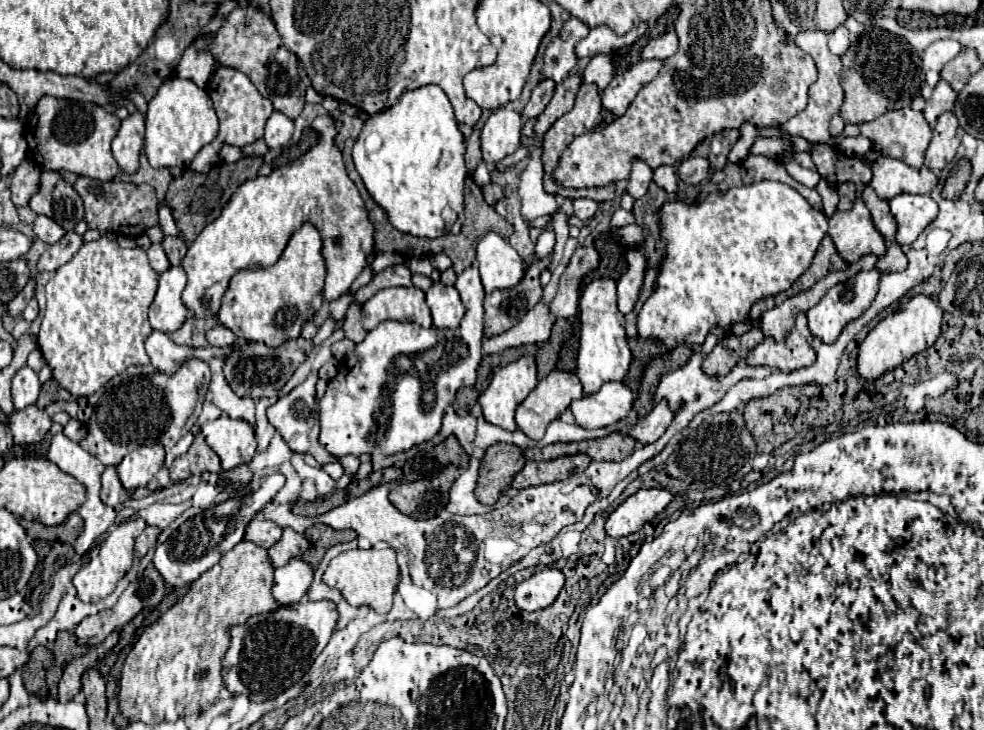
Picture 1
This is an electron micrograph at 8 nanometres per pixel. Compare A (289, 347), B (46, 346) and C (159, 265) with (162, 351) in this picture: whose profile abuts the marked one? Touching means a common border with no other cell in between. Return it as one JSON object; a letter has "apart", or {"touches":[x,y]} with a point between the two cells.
{"A":{"touches":[232,351]},"B":{"touches":[145,349]},"C":"apart"}

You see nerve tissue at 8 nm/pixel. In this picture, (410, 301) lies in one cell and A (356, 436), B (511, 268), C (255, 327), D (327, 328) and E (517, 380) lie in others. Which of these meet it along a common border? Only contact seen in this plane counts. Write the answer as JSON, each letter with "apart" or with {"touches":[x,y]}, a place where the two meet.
{"A":{"touches":[400,321]},"B":"apart","C":"apart","D":"apart","E":"apart"}

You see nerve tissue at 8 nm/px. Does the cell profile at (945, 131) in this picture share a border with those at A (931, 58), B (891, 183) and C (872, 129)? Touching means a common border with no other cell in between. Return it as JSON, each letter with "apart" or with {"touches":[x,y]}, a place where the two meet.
{"A":"apart","B":{"touches":[930,169]},"C":{"touches":[928,145]}}

